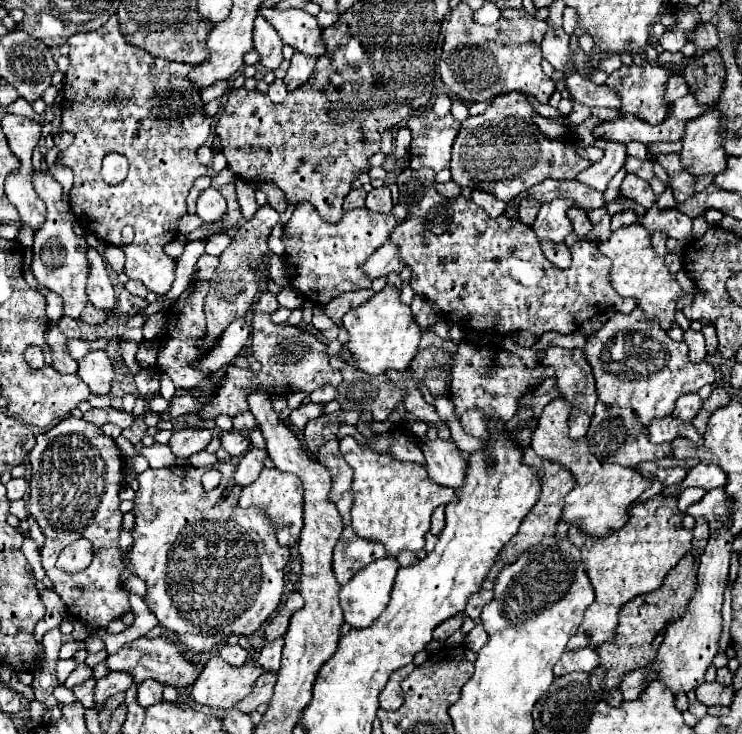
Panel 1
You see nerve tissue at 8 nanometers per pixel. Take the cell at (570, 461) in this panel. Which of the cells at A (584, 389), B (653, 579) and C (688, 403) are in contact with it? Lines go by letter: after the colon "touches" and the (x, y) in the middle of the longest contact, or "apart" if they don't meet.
A: touches (567, 420)
B: touches (605, 534)
C: apart

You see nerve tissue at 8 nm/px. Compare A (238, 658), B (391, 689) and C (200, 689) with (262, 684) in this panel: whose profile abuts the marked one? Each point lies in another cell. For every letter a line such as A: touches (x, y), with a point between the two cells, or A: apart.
A: apart
B: apart
C: touches (251, 688)

